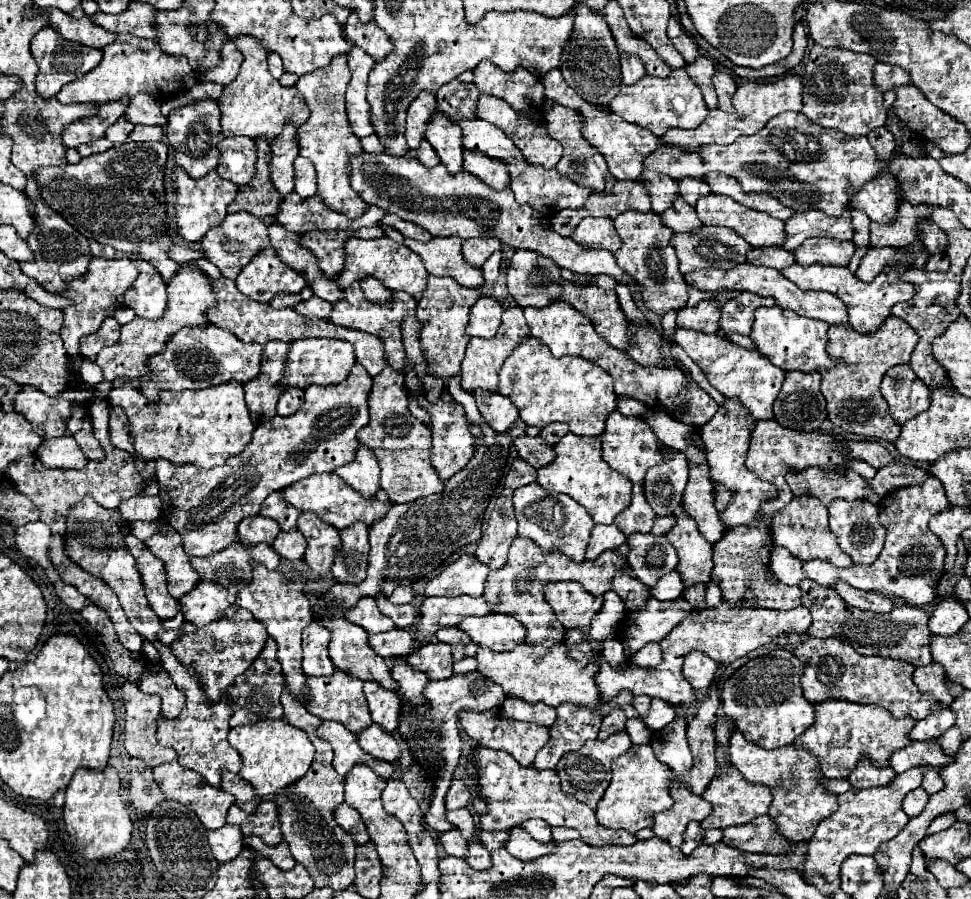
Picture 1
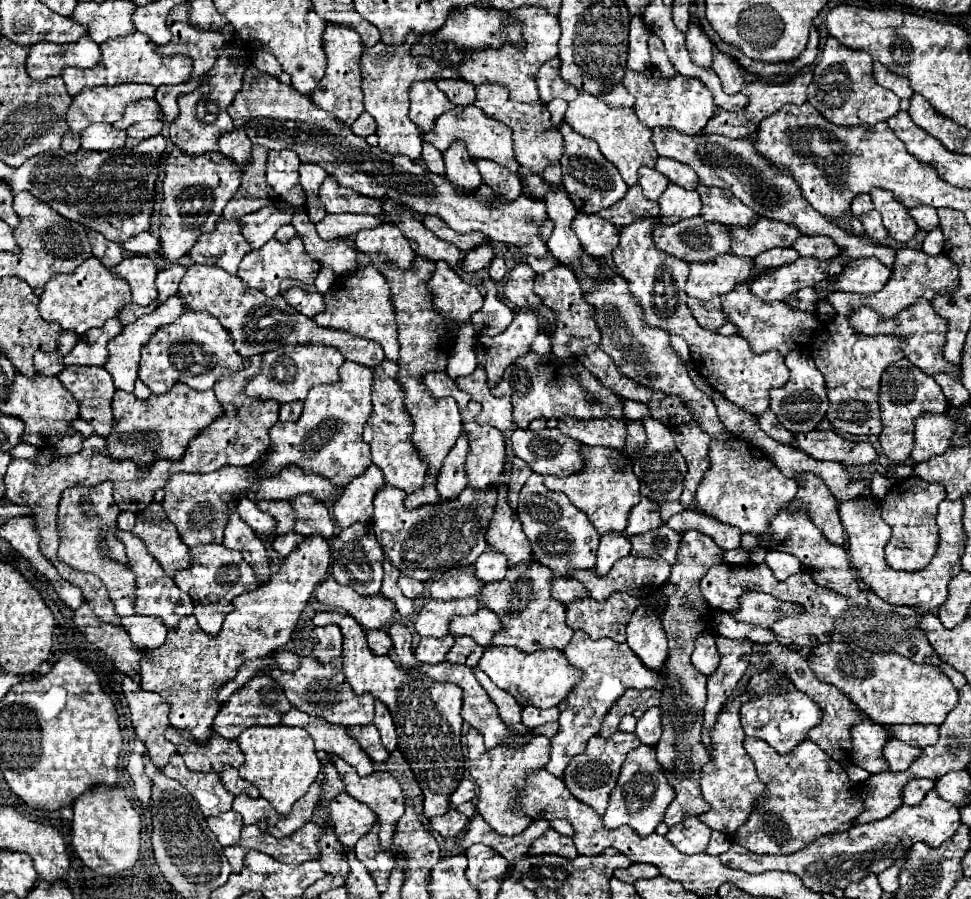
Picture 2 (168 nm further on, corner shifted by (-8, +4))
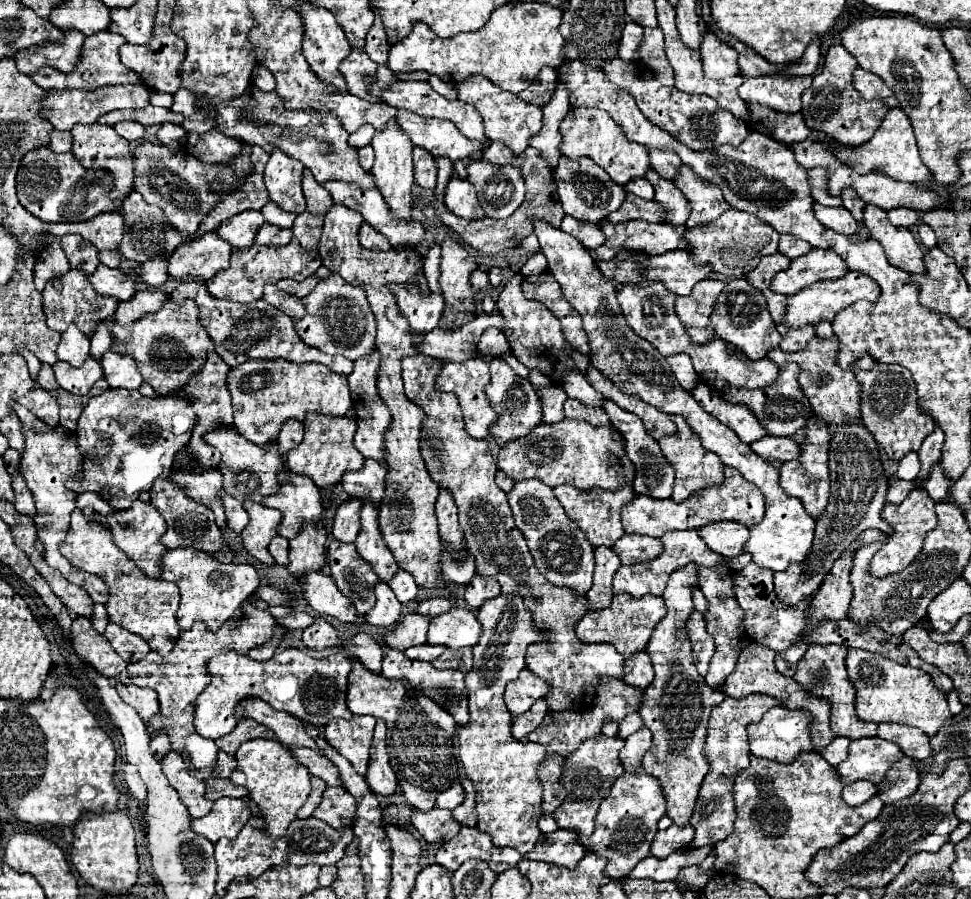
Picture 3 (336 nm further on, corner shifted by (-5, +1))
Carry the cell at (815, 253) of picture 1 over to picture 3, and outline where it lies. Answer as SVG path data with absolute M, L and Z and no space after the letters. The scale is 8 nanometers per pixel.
M781 235L779 237L779 253L783 253L789 259L805 255L809 249L811 249L809 243L805 243L803 239L797 239L793 235Z

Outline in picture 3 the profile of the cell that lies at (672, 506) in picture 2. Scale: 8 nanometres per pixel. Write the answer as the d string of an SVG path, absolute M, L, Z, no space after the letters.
M725 467L725 481L721 483L721 487L709 487L705 491L699 491L683 503L673 503L671 499L653 499L649 495L635 495L633 501L625 503L625 507L621 509L621 521L625 533L661 537L667 531L699 529L709 525L711 521L735 521L745 527L751 527L763 519L763 507L765 501L759 487L743 479L743 475L737 469Z

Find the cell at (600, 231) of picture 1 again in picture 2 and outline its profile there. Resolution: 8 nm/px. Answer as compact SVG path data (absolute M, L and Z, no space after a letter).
M578 214L572 220L572 230L590 256L608 256L620 242L618 228L598 214Z

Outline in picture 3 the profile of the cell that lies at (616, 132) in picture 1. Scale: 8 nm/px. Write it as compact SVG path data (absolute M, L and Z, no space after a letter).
M573 107L567 117L561 121L561 155L567 159L581 159L581 157L591 157L605 173L613 179L617 185L625 185L629 179L643 177L645 171L649 169L649 155L647 147L629 143L625 135L621 135L621 127L613 123L607 111L601 109L591 109L591 107Z

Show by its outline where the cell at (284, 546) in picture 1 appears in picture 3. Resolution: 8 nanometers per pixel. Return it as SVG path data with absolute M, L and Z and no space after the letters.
M277 535L277 537L269 543L269 553L273 555L273 559L275 559L279 565L287 565L287 563L289 563L289 559L287 559L287 553L289 553L289 541Z

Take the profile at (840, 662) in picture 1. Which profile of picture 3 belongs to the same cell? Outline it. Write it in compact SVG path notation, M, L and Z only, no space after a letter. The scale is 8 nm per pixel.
M851 649L847 655L849 679L853 679L857 689L857 717L861 721L873 723L903 723L921 729L925 735L933 737L941 727L951 725L951 711L947 705L947 697L933 687L933 681L923 671L893 663L871 651Z

